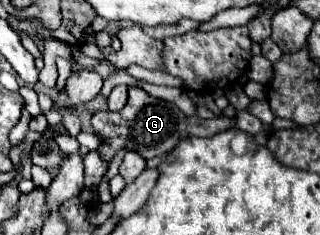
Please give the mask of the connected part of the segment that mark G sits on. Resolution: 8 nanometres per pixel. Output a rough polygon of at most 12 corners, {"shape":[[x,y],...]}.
{"shape":[[130,87],[122,111],[98,111],[98,153],[146,161],[170,153],[190,135],[174,105]]}

